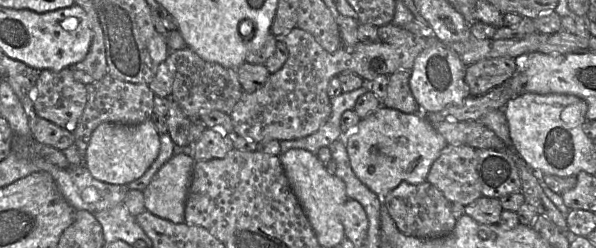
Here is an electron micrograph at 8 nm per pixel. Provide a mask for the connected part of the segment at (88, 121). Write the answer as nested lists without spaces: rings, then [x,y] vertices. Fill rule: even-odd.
[[[110,75],[104,76],[99,81],[86,85],[87,102],[84,112],[73,132],[82,165],[93,131],[102,123],[119,123],[137,125],[150,120],[153,115],[155,93],[148,84],[135,84],[122,81]]]

